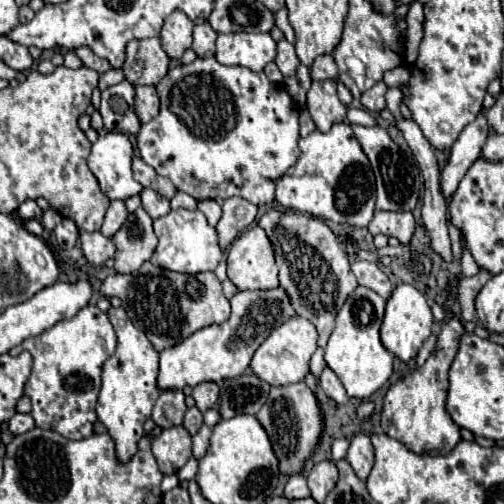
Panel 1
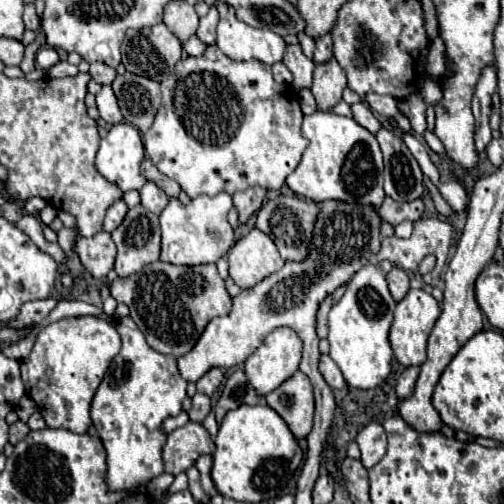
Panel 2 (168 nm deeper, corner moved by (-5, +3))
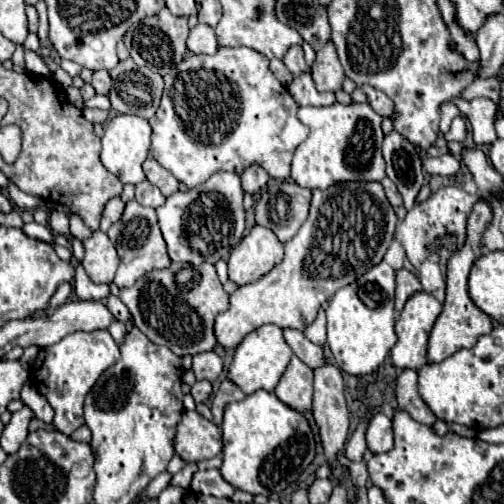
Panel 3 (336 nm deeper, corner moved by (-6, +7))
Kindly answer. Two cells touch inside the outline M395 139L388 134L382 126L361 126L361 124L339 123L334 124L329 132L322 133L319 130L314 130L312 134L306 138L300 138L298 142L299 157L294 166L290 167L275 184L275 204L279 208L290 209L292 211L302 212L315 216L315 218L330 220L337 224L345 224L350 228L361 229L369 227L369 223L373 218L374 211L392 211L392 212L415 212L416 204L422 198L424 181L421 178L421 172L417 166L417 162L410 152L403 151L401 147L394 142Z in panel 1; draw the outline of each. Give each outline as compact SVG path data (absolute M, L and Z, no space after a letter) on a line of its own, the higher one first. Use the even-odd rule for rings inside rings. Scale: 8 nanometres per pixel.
M334 124L326 133L316 129L306 138L301 137L298 146L298 161L275 184L276 206L353 229L369 227L377 200L375 177L349 124Z
M349 124L349 126L373 170L377 191L375 211L414 213L416 204L422 198L424 181L413 155L403 151L382 126L361 126L361 124Z

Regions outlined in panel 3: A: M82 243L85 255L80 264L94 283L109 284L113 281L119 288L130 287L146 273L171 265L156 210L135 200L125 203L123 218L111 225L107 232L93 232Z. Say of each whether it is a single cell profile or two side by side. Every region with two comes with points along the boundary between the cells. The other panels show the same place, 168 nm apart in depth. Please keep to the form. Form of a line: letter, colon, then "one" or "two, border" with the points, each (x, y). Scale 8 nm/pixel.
A: two, border (107, 232), (107, 237), (119, 259), (113, 280)

